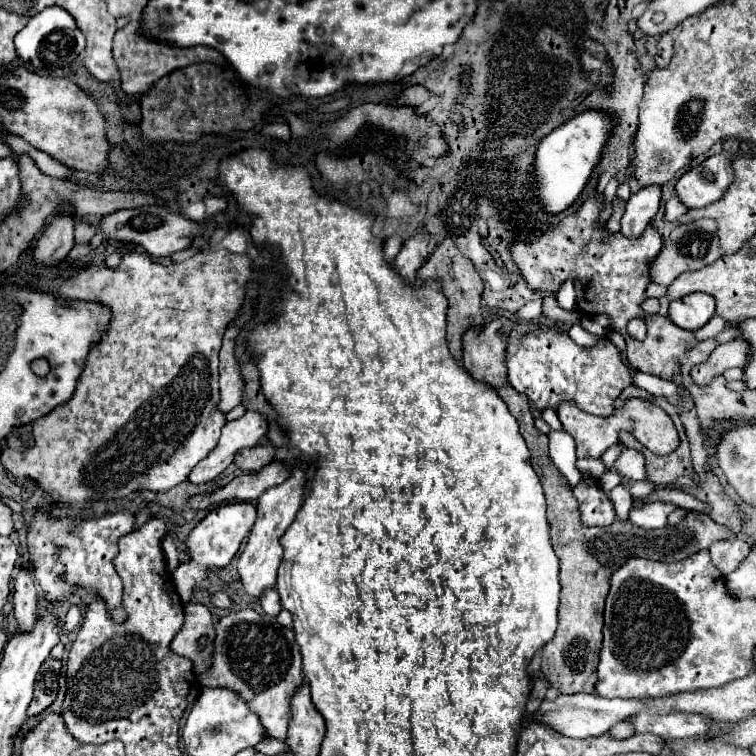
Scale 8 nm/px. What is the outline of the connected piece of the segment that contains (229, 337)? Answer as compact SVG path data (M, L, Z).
M229 327L223 337L223 347L219 353L219 387L221 387L221 411L229 413L235 405L243 401L243 375L235 357L235 339L239 337L241 327Z

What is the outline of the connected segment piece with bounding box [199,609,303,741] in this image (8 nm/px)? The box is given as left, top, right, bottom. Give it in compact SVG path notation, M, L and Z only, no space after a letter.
M253 609L227 613L215 625L213 663L205 675L199 675L203 687L225 687L235 691L251 711L257 711L269 737L285 741L289 725L289 701L293 691L303 683L301 653L291 629L275 621L265 621Z

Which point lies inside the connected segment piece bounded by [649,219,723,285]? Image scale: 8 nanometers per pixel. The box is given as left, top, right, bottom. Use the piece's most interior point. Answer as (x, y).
(686, 250)

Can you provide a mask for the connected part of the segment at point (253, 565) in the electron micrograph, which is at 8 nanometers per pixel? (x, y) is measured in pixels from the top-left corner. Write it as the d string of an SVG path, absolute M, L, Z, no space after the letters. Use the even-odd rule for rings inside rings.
M301 463L299 469L295 469L285 483L281 483L273 489L267 489L257 499L257 521L255 521L251 533L249 533L247 545L245 545L243 553L239 555L239 563L237 563L239 579L241 579L241 585L245 589L245 593L255 597L255 599L259 599L267 589L275 589L277 569L279 569L279 563L283 559L283 549L279 547L279 537L293 523L299 507L303 505L305 469L307 469L307 465Z

